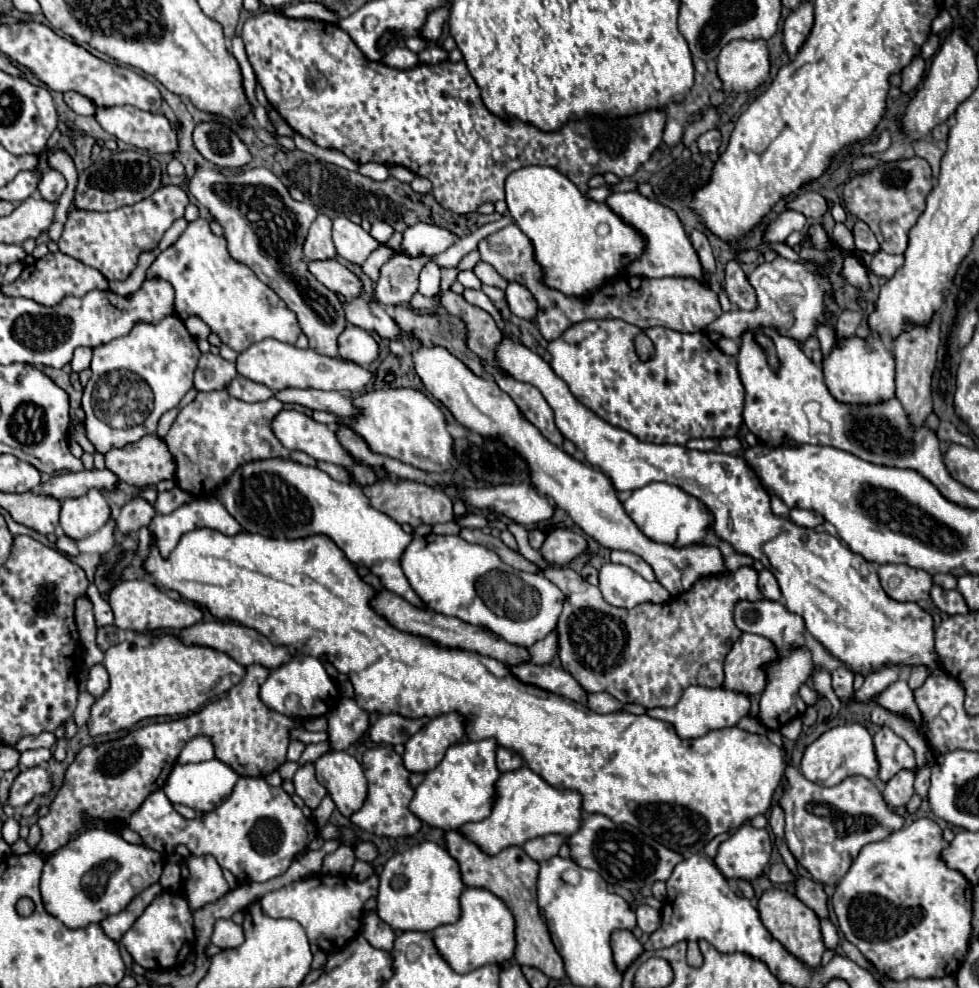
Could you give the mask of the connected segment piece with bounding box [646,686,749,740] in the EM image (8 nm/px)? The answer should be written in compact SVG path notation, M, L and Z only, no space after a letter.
M689 686L683 694L683 698L673 708L647 709L646 714L651 717L667 720L675 726L675 732L679 738L693 740L701 738L709 730L721 730L727 726L737 726L737 722L749 714L749 696L723 690L723 688L701 688L701 686Z

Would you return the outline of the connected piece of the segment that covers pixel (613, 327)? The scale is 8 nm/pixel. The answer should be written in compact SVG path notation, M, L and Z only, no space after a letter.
M585 320L547 344L547 352L551 354L549 364L581 404L643 442L685 446L693 438L737 436L743 424L745 404L745 388L737 372L737 360L723 354L703 332L685 336L669 328L649 328L647 336L655 346L655 354L643 362L635 352L637 332L639 328L633 328L633 324L625 324L623 320Z

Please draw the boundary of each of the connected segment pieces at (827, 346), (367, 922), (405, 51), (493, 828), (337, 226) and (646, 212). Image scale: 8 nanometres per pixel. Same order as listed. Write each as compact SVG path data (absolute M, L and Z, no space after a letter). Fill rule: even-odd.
M821 326L821 328L819 328L819 332L817 332L817 336L821 336L821 350L823 350L823 356L827 358L827 356L831 354L831 350L833 350L835 334L833 334L833 330L831 330L831 328Z
M367 912L367 914L365 914L361 934L363 934L363 938L365 938L373 948L379 948L379 950L385 950L385 952L389 952L389 950L393 948L395 934L393 934L391 926L385 924L375 912Z
M395 48L393 52L385 54L383 60L381 60L385 66L391 66L391 68L397 68L397 70L409 70L413 66L419 64L417 60L417 54L411 52L409 48Z
M521 766L517 772L505 772L495 784L495 802L491 814L481 822L469 822L459 832L477 844L485 854L495 856L503 848L523 846L531 838L561 834L571 836L581 826L581 796L573 790L553 788L533 770Z
M335 218L333 220L333 244L341 258L363 264L367 256L359 256L359 248L377 248L377 240L365 232L359 224L353 224L349 218Z
M615 192L611 194L605 204L631 228L635 228L643 240L645 250L639 258L635 258L629 266L625 266L621 272L635 274L635 276L647 276L647 278L663 278L663 276L693 276L697 280L707 280L707 276L701 270L701 264L697 260L697 252L689 244L689 238L683 230L683 224L679 222L677 214L671 208L665 208L653 200L647 200L639 192Z

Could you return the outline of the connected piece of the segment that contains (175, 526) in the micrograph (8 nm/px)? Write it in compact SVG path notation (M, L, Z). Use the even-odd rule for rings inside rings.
M213 496L183 504L171 514L157 514L149 524L151 534L157 538L161 556L169 556L179 538L195 528L215 528L227 536L241 532L237 520L229 516L229 512L225 512L225 508Z

